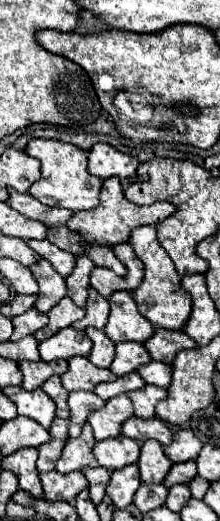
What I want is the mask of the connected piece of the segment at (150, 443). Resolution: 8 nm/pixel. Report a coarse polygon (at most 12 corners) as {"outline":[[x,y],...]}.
{"outline":[[156,440],[140,448],[138,468],[144,484],[162,484],[172,468]]}

